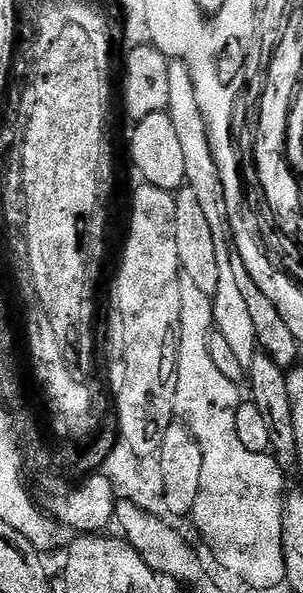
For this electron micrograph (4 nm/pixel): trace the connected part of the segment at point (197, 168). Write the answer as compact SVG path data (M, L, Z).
M173 59L170 63L170 102L166 109L168 117L174 122L174 130L178 130L178 142L182 142L182 154L186 158L186 174L184 179L187 187L192 188L194 198L198 198L198 206L202 206L202 214L210 224L214 234L214 250L218 257L218 270L232 271L233 261L228 261L228 244L224 241L224 220L220 217L220 206L224 200L219 172L215 166L215 158L211 154L208 132L198 103L195 98L191 76L183 61Z

